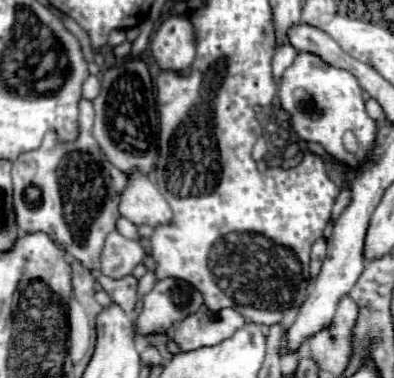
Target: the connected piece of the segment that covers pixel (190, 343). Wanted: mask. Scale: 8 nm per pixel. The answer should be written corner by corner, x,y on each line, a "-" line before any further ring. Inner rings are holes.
202,309
180,321
178,327
170,331
170,337
182,351
192,351
232,337
244,323
246,319
236,309
220,309
216,313

